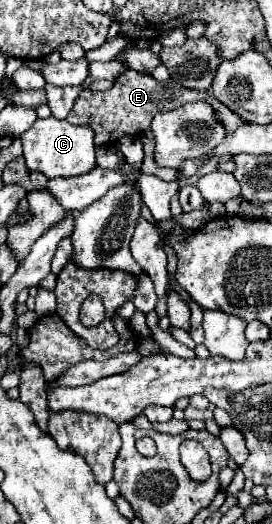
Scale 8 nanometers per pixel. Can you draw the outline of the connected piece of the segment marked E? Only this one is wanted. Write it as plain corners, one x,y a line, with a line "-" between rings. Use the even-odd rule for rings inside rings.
127,70
123,72
113,88
105,90
105,92
95,92
95,90
83,90
77,98
77,102
73,104
73,110
69,112
67,120
71,124
83,124
83,126
91,126
95,132
95,144
103,146
103,144
111,144
117,142
121,136
139,136
141,132
145,132
153,120
153,116
157,112
163,110
175,110
179,106
183,106
185,102
195,102
195,100
207,100
213,110
217,112
217,118
223,122
225,128
229,128
227,132
231,134
237,126
245,124
237,114
233,114
229,108
225,108
221,102
217,102
217,98
209,96
207,92
197,92
197,90
187,90
181,84
169,80
169,82
157,82
153,80
149,74
141,74
137,70

